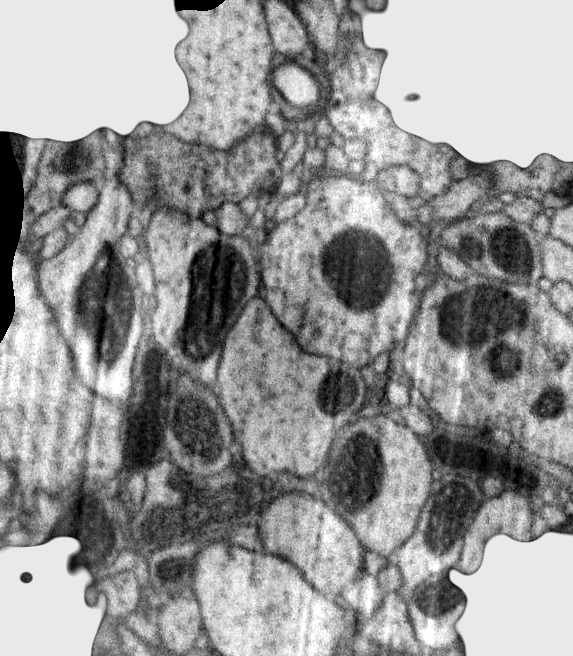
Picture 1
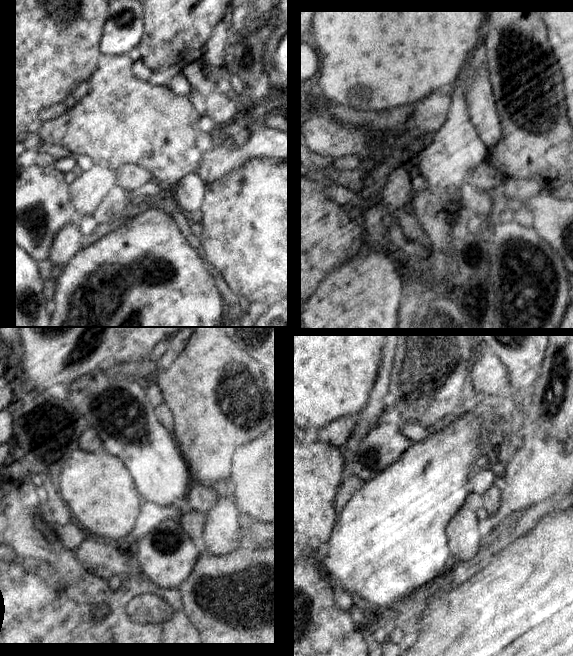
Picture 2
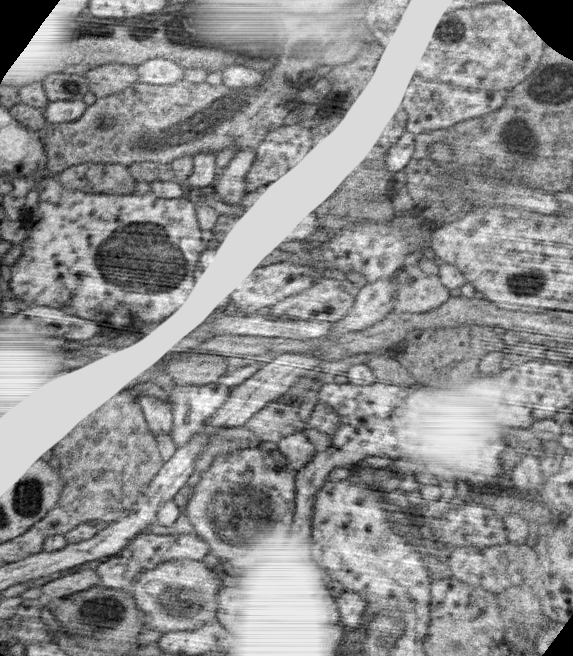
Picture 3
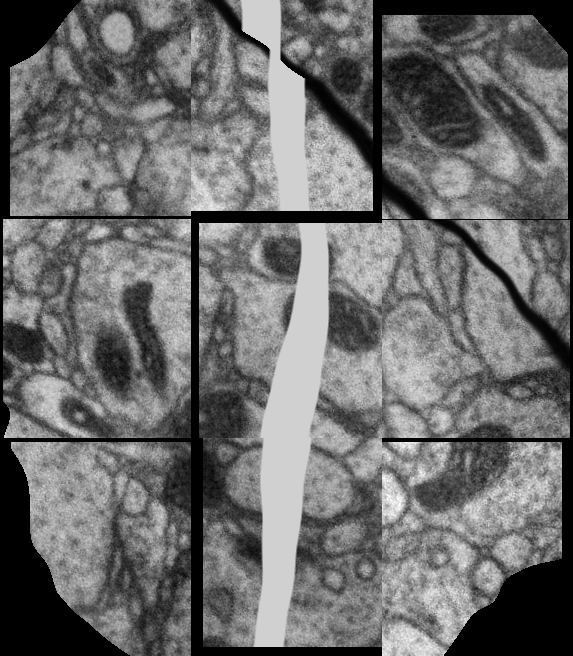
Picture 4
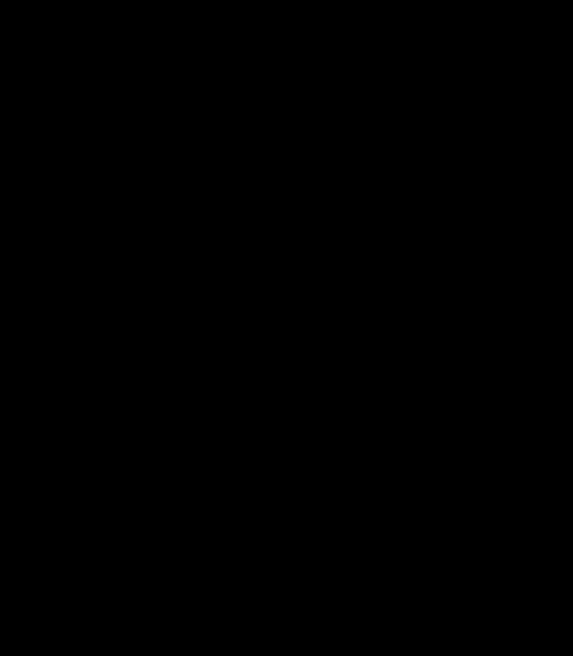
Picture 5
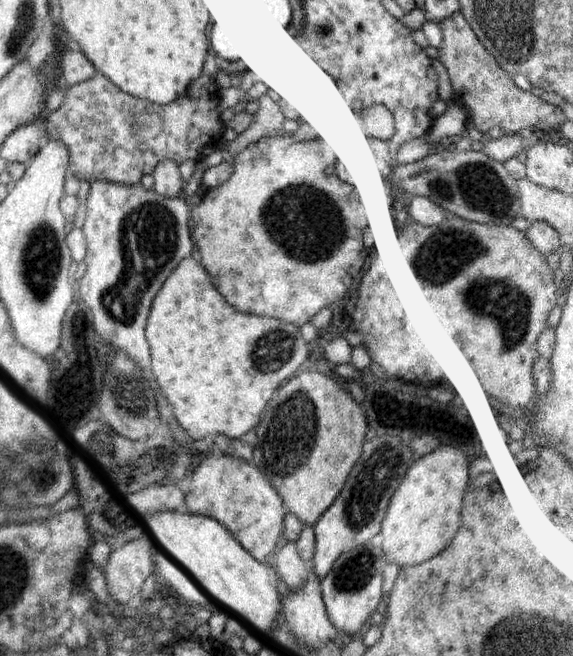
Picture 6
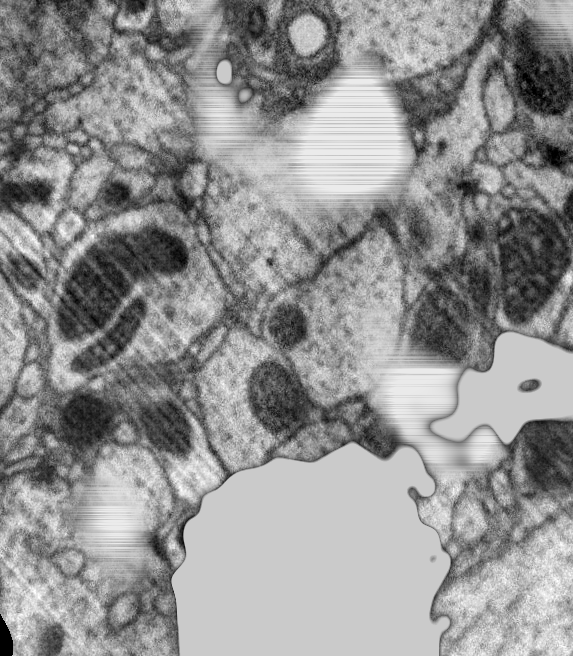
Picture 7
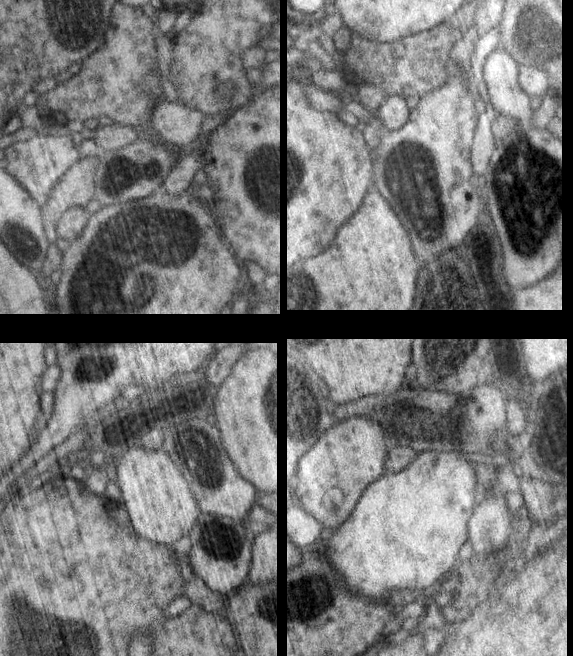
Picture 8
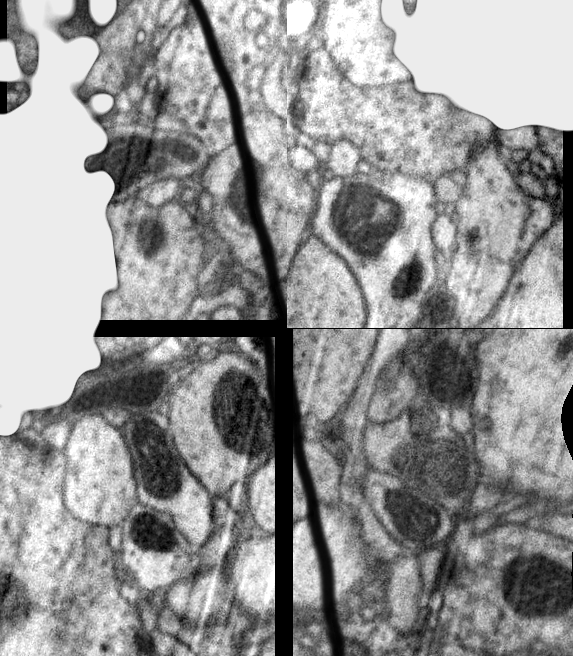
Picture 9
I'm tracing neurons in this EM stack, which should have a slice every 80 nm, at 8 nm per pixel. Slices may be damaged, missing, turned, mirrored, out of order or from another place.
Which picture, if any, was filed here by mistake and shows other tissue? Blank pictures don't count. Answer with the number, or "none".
3

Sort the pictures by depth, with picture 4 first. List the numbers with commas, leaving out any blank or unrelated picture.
4, 2, 7, 8, 1, 6, 9

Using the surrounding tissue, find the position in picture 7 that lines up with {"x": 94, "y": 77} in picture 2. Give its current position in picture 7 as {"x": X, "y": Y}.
{"x": 105, "y": 57}

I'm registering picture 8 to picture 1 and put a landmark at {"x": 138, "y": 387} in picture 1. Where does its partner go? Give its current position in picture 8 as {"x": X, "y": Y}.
{"x": 495, "y": 272}

